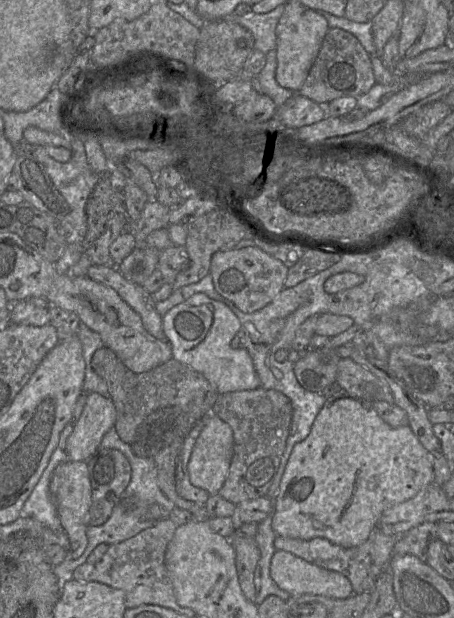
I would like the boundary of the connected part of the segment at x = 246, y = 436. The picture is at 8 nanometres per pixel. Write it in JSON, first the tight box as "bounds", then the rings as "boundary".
{"bounds":[211,389,293,505],"boundary":[[[272,389],[229,392],[218,396],[211,414],[230,426],[234,440],[229,471],[217,495],[235,505],[266,497],[275,479],[290,431],[293,414],[290,399]]]}

